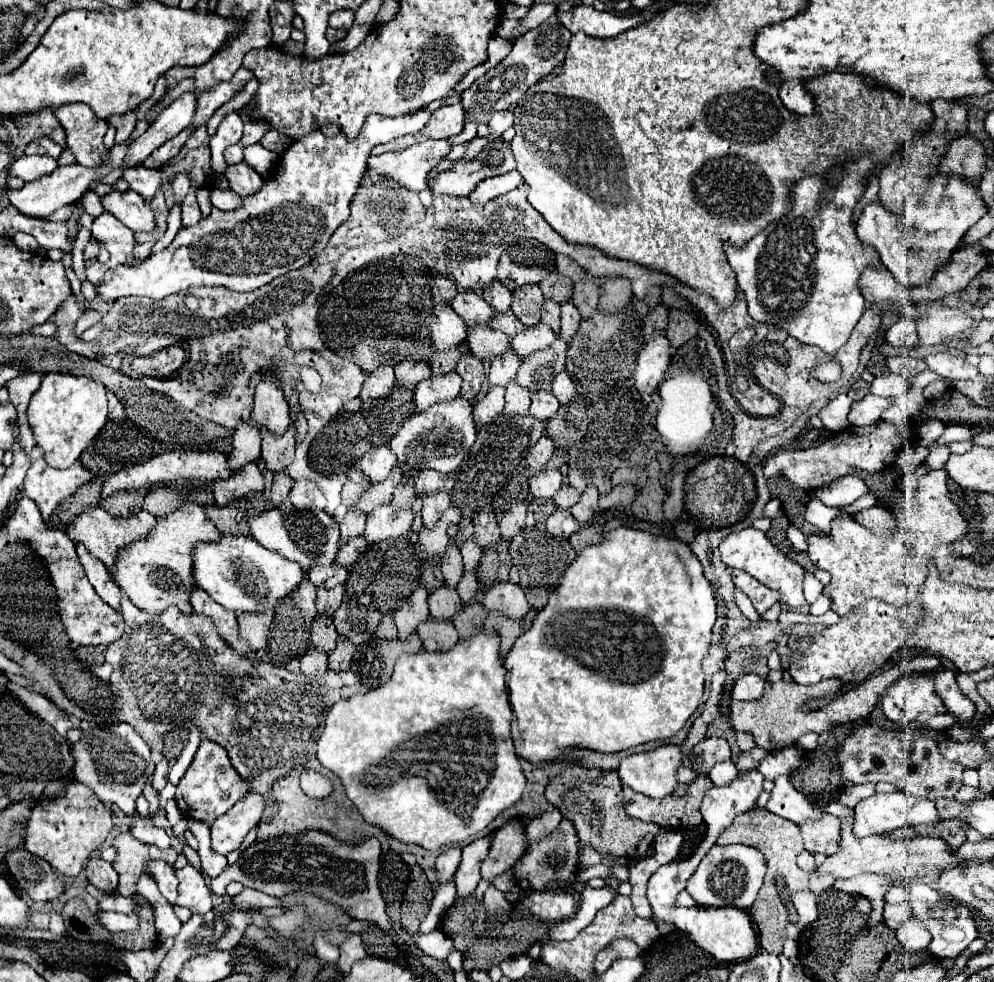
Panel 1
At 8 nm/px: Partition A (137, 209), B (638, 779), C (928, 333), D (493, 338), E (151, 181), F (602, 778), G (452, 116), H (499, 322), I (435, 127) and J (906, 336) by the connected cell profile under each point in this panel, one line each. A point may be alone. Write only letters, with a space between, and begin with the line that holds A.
A
B
C
D
E
F
G I
H
J

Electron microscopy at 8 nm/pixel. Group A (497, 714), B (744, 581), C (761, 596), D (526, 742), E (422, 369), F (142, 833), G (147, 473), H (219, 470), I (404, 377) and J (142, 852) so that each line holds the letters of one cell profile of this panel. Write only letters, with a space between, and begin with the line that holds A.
A
B C
D
E I
F
G H
J

